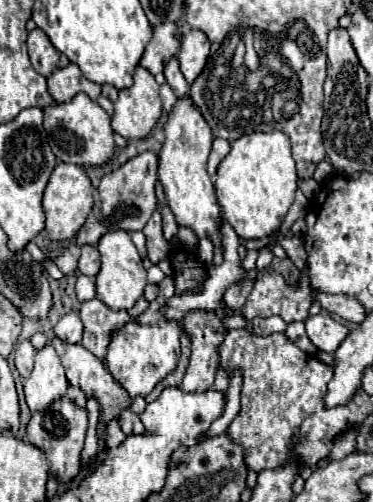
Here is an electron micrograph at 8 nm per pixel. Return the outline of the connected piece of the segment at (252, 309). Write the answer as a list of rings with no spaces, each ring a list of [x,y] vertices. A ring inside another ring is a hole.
[[[308,268],[300,272],[298,282],[288,284],[280,272],[264,272],[258,276],[252,292],[248,294],[244,306],[238,310],[246,320],[252,320],[256,316],[268,318],[268,316],[280,316],[284,322],[306,322],[308,320],[308,310],[314,300],[314,290],[310,286],[308,278]]]

